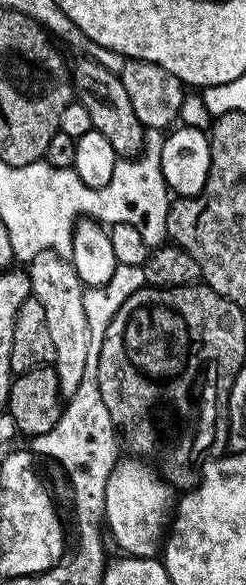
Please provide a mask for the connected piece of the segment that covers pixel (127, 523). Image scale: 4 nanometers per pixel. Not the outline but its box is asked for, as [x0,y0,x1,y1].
[105,458,176,558]

